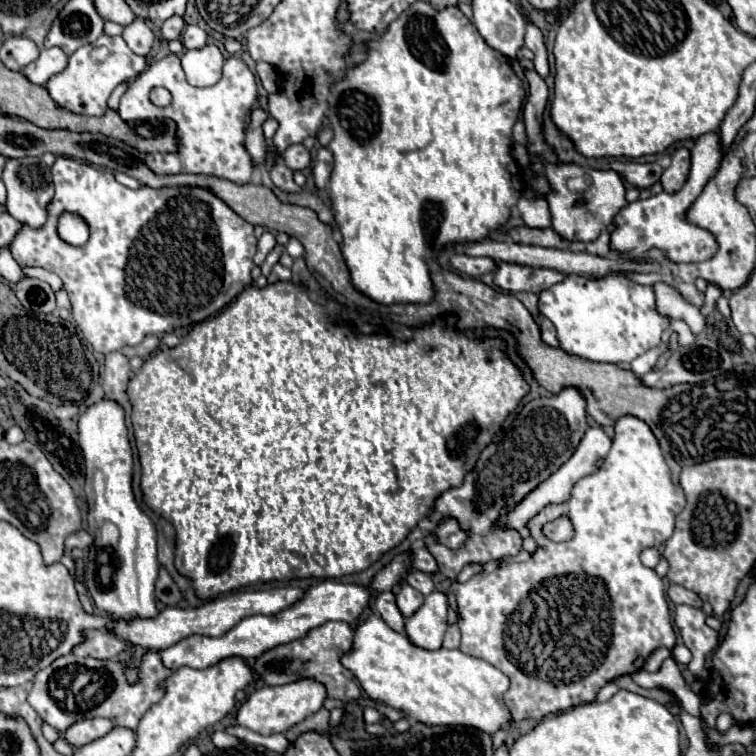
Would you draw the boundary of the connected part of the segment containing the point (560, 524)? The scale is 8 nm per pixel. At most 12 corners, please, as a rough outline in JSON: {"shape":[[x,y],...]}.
{"shape":[[559,517],[544,525],[543,533],[552,541],[568,541],[572,525]]}

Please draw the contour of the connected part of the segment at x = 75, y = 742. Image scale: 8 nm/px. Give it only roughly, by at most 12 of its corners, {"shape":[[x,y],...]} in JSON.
{"shape":[[82,719],[64,731],[78,749],[112,729],[110,719]]}

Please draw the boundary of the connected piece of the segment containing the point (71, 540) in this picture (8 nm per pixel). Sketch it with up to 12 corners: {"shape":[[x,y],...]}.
{"shape":[[88,531],[72,533],[66,539],[68,549],[86,549],[94,537]]}

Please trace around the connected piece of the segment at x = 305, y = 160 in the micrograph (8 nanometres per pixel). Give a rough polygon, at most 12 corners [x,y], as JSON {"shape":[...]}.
{"shape":[[290,145],[284,163],[292,171],[302,171],[312,157],[304,145]]}

